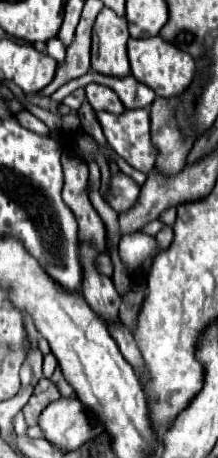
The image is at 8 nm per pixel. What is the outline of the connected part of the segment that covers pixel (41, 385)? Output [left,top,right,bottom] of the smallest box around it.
[23,379,61,425]

